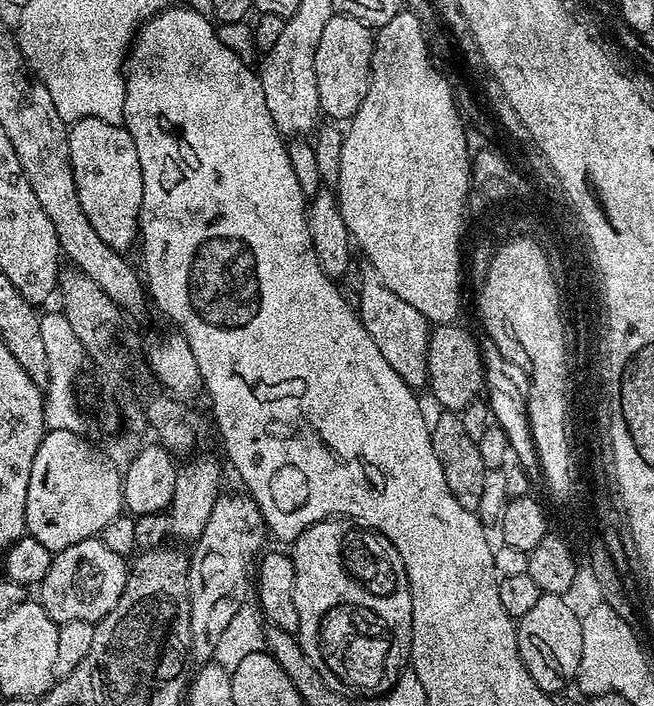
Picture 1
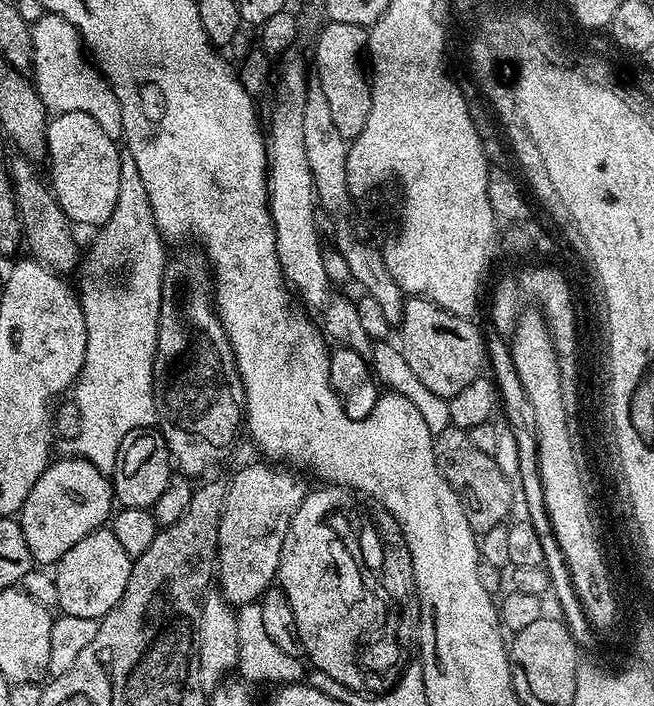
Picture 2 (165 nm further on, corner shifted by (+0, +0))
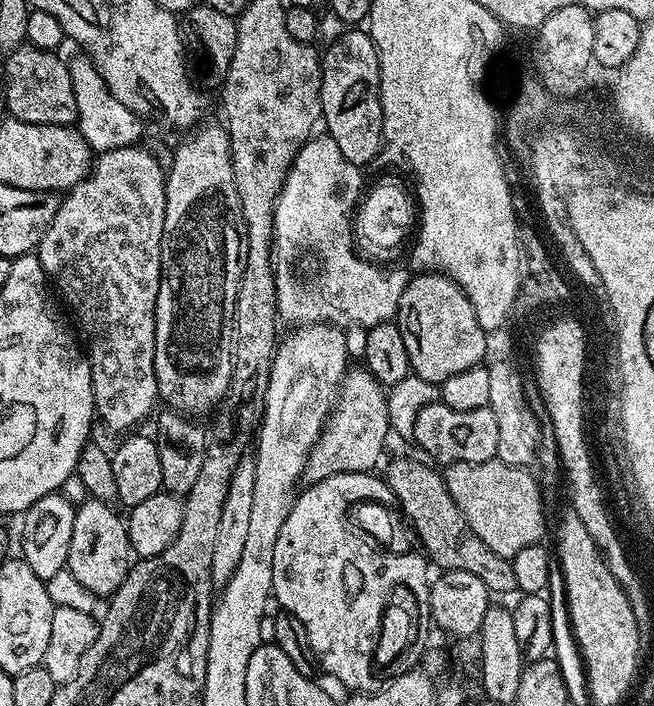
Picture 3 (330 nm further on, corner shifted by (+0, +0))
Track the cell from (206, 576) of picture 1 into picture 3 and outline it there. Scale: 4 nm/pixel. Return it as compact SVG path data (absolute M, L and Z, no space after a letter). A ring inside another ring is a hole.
M364 366L349 367L336 389L332 413L324 421L324 429L310 450L302 477L305 485L322 482L334 474L372 472L384 452L384 443L390 437L385 389Z

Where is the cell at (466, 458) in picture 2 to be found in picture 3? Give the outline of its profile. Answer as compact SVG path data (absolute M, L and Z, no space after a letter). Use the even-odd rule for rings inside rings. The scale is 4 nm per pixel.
M498 459L480 464L456 462L442 472L447 490L474 535L498 557L511 560L519 550L539 543L544 532L545 501L539 479L530 470Z

